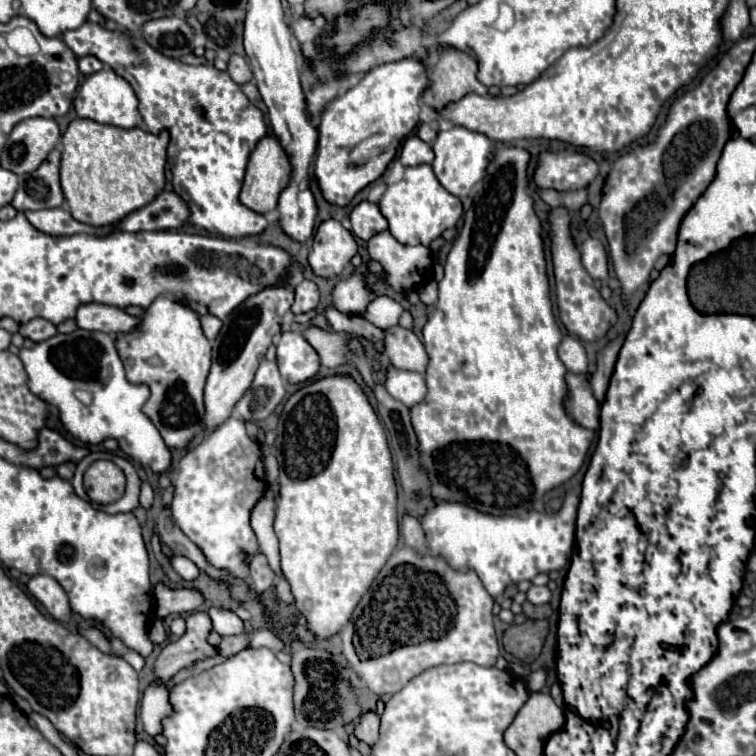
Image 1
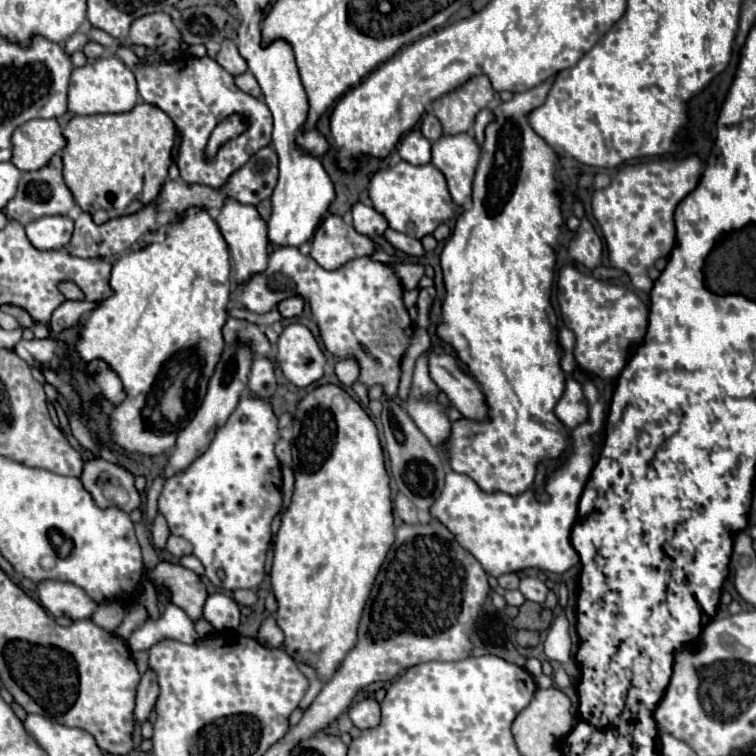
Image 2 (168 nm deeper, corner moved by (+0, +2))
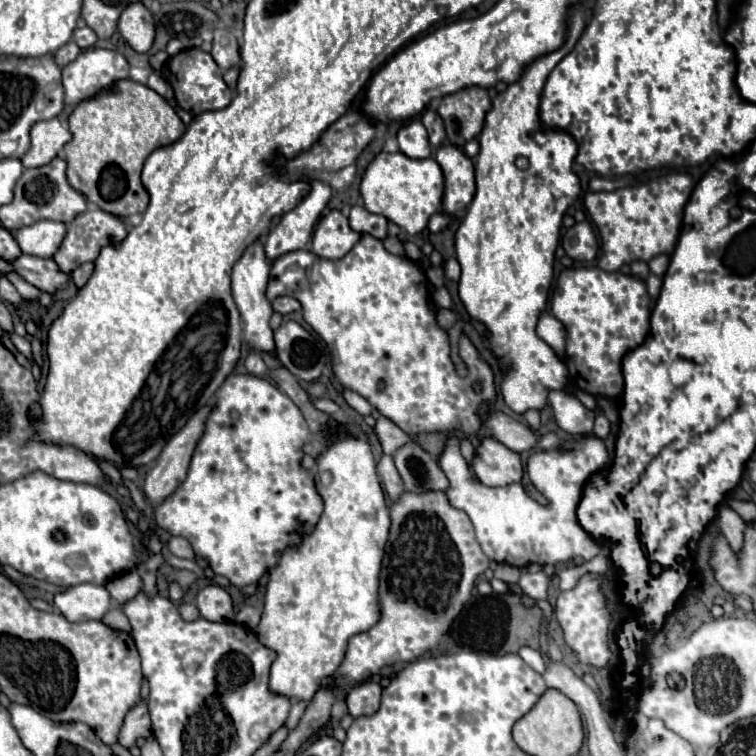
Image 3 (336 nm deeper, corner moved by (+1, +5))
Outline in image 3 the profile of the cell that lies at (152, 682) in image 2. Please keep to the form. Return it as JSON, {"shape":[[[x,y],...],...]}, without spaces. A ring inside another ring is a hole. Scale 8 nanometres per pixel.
{"shape":[[[137,703],[125,717],[117,743],[121,747],[133,747],[139,737],[149,737],[151,735],[151,721],[149,721],[149,711],[145,703]]]}

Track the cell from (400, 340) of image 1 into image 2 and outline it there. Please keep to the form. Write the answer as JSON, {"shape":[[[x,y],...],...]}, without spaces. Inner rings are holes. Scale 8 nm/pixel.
{"shape":[[[428,350],[426,356],[428,356],[430,378],[446,394],[450,404],[458,408],[462,416],[472,420],[482,420],[488,412],[484,394],[480,386],[466,372],[462,372],[458,360],[446,352],[438,356],[432,350]]]}

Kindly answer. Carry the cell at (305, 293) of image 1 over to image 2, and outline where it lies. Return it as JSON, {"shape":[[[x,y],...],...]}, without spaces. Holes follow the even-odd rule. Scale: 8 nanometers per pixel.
{"shape":[[[292,296],[292,298],[286,298],[278,304],[278,310],[284,318],[292,318],[292,316],[300,316],[302,314],[302,308],[304,308],[304,300],[302,296]]]}

